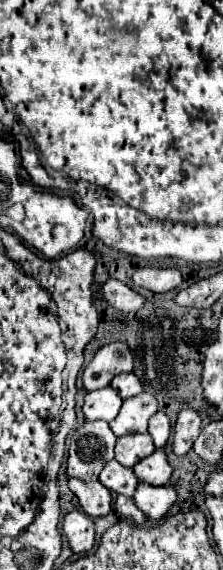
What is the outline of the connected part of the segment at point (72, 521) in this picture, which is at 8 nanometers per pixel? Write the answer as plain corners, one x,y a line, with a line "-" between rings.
70,512
64,516
62,532
74,554
90,552
94,546
94,522
86,514

